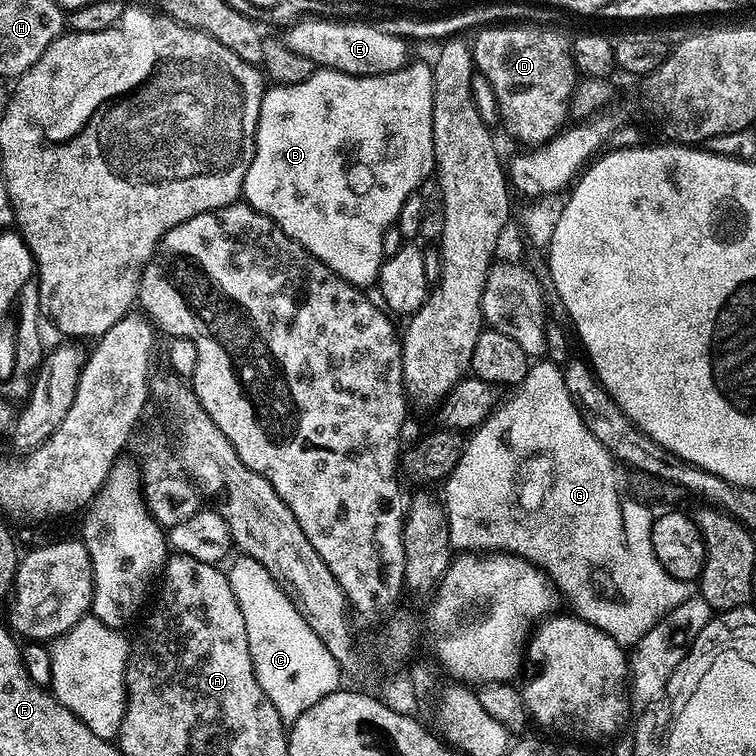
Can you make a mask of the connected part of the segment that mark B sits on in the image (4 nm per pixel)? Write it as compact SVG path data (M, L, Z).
M409 62L404 67L394 70L390 74L382 74L381 76L351 76L345 72L339 72L333 68L317 67L314 72L310 74L305 81L297 84L276 84L269 87L265 91L262 98L262 106L260 107L260 117L258 118L258 126L256 127L256 149L254 150L254 158L250 162L250 170L246 170L246 178L244 179L244 191L242 193L243 199L251 208L258 210L263 216L269 216L272 221L279 226L284 233L289 236L294 242L298 242L303 246L307 252L314 258L318 258L330 270L334 270L334 274L341 276L348 284L355 284L357 286L372 286L377 283L381 265L386 259L386 252L384 252L384 235L397 223L399 218L399 211L402 210L403 204L411 195L418 192L418 189L425 180L433 175L436 167L436 155L434 154L434 138L432 137L432 66L431 63L415 64Z

